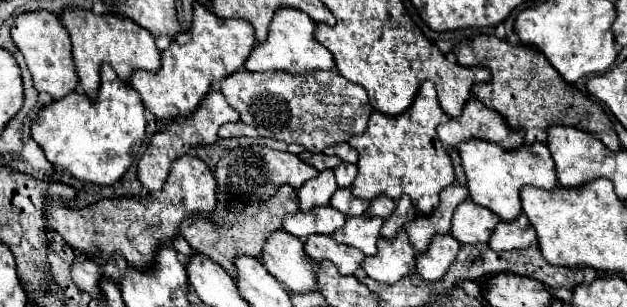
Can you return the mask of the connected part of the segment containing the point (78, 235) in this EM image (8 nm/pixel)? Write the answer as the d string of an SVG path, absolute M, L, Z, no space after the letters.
M182 155L178 157L172 167L170 167L170 175L162 187L162 191L158 193L148 193L148 197L124 197L124 199L102 199L102 201L96 201L88 207L82 207L82 209L72 209L72 207L66 207L64 203L60 201L50 201L46 205L46 223L52 231L56 231L58 235L64 237L64 241L78 249L80 253L84 255L90 255L92 259L98 259L98 263L106 263L112 253L120 251L128 265L132 267L138 267L138 269L144 269L148 265L152 265L152 259L154 259L154 253L156 249L162 245L162 243L172 243L172 237L178 235L178 227L182 223L184 217L192 215L192 213L210 213L212 209L216 207L216 179L212 177L208 165L204 161L200 161L198 157L190 157L190 155Z

